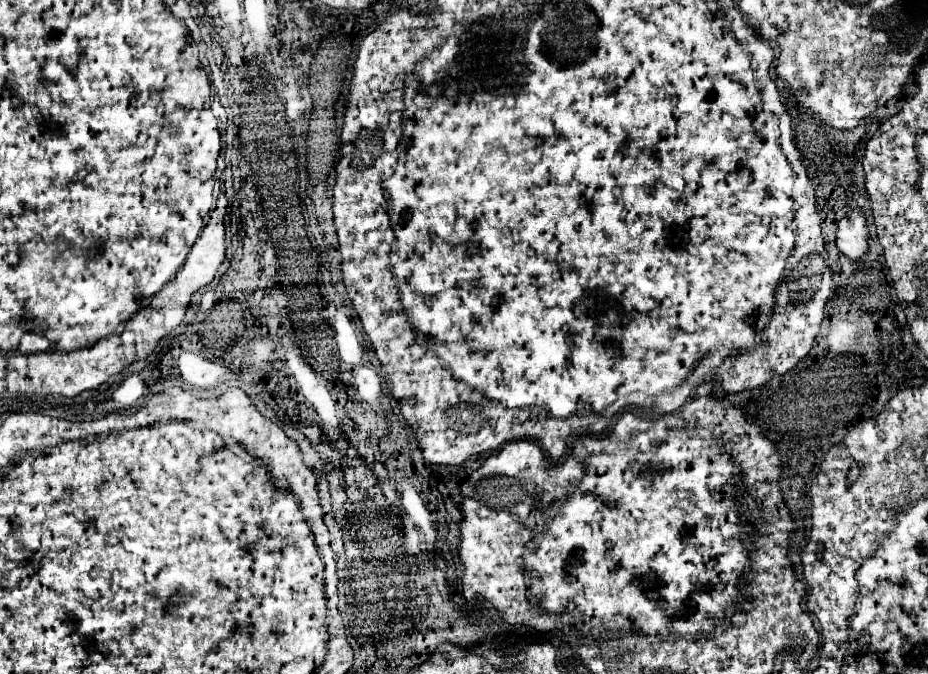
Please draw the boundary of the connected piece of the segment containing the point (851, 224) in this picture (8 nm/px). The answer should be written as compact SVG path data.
M852 212L850 216L846 216L838 222L836 246L852 262L866 258L866 254L868 254L866 238L868 238L868 230L866 230L866 220L862 214Z

